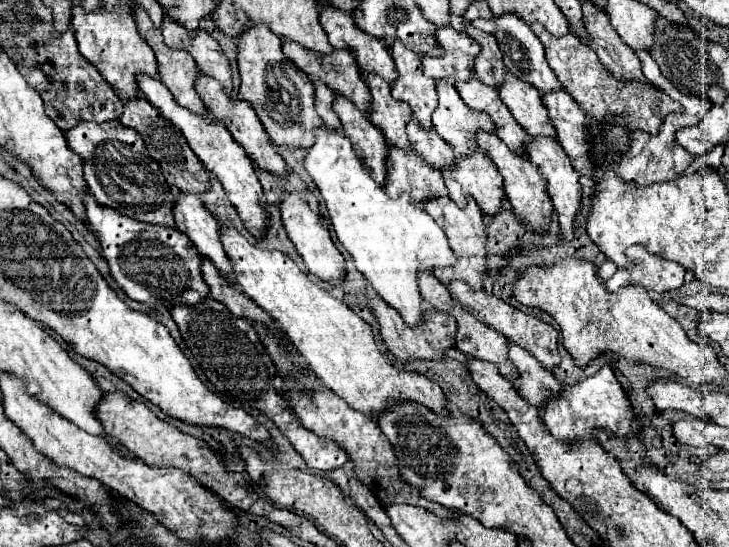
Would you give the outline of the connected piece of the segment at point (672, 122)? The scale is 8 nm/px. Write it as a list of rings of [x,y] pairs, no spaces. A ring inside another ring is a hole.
[[[635,51],[635,55],[637,55],[639,61],[641,61],[643,75],[645,75],[653,85],[665,89],[665,93],[667,93],[671,99],[679,101],[679,103],[683,105],[683,109],[685,109],[683,113],[669,113],[669,115],[663,119],[663,123],[661,123],[657,135],[649,135],[649,133],[637,131],[637,133],[633,135],[633,143],[631,143],[627,155],[619,161],[619,175],[625,177],[625,181],[633,181],[633,183],[637,183],[637,185],[649,185],[649,183],[669,181],[669,179],[677,177],[679,173],[683,173],[683,171],[691,165],[693,155],[691,155],[689,151],[685,151],[681,145],[675,143],[675,133],[677,133],[677,129],[681,129],[681,127],[699,123],[699,121],[703,119],[703,115],[707,113],[707,109],[709,109],[711,103],[705,101],[705,99],[701,99],[701,97],[695,97],[695,95],[683,95],[681,91],[677,91],[677,89],[661,75],[659,65],[651,59],[651,55],[649,55],[647,51]]]

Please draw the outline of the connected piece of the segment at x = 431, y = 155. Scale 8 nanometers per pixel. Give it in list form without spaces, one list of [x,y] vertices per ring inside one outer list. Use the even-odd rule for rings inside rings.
[[[413,117],[407,123],[407,135],[411,141],[411,147],[425,157],[427,163],[431,163],[431,167],[443,167],[445,163],[453,163],[453,147],[449,143],[445,143],[437,131],[433,129],[423,129]]]

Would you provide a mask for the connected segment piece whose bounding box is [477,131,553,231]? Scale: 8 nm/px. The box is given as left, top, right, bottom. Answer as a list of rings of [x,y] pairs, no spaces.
[[[477,131],[477,145],[483,147],[483,151],[491,157],[491,161],[495,163],[495,167],[499,169],[499,173],[503,175],[503,185],[505,185],[505,193],[517,213],[517,217],[521,217],[523,221],[527,221],[533,231],[545,231],[549,221],[551,221],[551,213],[553,213],[553,205],[549,199],[549,193],[545,189],[545,177],[541,175],[539,167],[535,167],[535,163],[531,163],[531,159],[527,159],[521,153],[511,151],[495,133],[487,133],[487,131]]]

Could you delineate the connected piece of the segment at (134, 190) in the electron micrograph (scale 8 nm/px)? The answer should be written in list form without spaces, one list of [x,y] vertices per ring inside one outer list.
[[[79,121],[73,129],[65,131],[65,139],[69,149],[81,155],[83,177],[97,203],[113,207],[123,215],[145,223],[167,227],[175,225],[171,211],[153,211],[153,205],[173,205],[175,195],[171,193],[159,165],[149,157],[149,153],[145,155],[145,143],[137,131],[121,125],[119,121]]]

